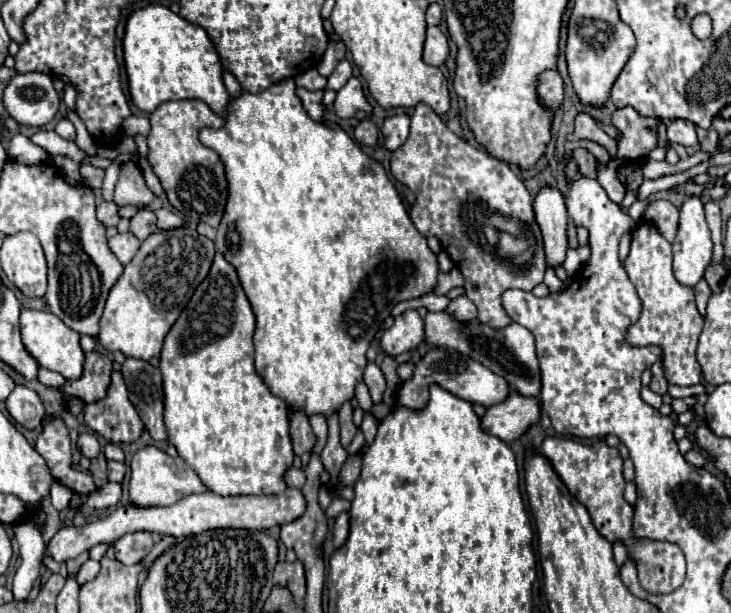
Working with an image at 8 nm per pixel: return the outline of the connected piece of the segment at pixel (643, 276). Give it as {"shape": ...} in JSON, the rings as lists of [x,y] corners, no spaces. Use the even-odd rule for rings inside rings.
{"shape":[[[642,220],[632,232],[632,248],[624,262],[628,278],[632,280],[640,300],[642,312],[636,324],[626,332],[626,340],[632,346],[658,346],[662,348],[662,366],[668,384],[694,386],[700,382],[700,364],[696,360],[696,346],[704,326],[702,316],[696,310],[694,290],[676,282],[672,274],[672,246],[660,234],[660,230]]]}

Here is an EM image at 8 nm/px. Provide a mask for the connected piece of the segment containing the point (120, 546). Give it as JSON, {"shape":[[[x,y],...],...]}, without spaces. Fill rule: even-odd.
{"shape":[[[132,532],[132,534],[124,534],[120,540],[116,540],[114,550],[116,550],[116,558],[130,566],[140,562],[146,554],[150,554],[150,550],[154,548],[154,540],[150,532]]]}

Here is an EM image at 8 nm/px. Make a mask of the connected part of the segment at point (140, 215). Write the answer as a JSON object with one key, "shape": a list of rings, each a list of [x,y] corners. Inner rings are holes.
{"shape":[[[142,208],[142,210],[138,210],[136,212],[136,216],[130,220],[130,232],[140,240],[140,242],[144,242],[150,234],[154,234],[158,230],[158,226],[156,226],[156,214],[152,212],[152,210],[146,210],[146,208]]]}

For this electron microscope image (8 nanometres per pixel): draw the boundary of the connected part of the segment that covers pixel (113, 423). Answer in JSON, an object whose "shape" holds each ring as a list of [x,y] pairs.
{"shape":[[[112,372],[112,384],[106,398],[86,406],[84,420],[90,430],[114,444],[138,440],[144,428],[132,402],[128,400],[128,390],[120,372]]]}

